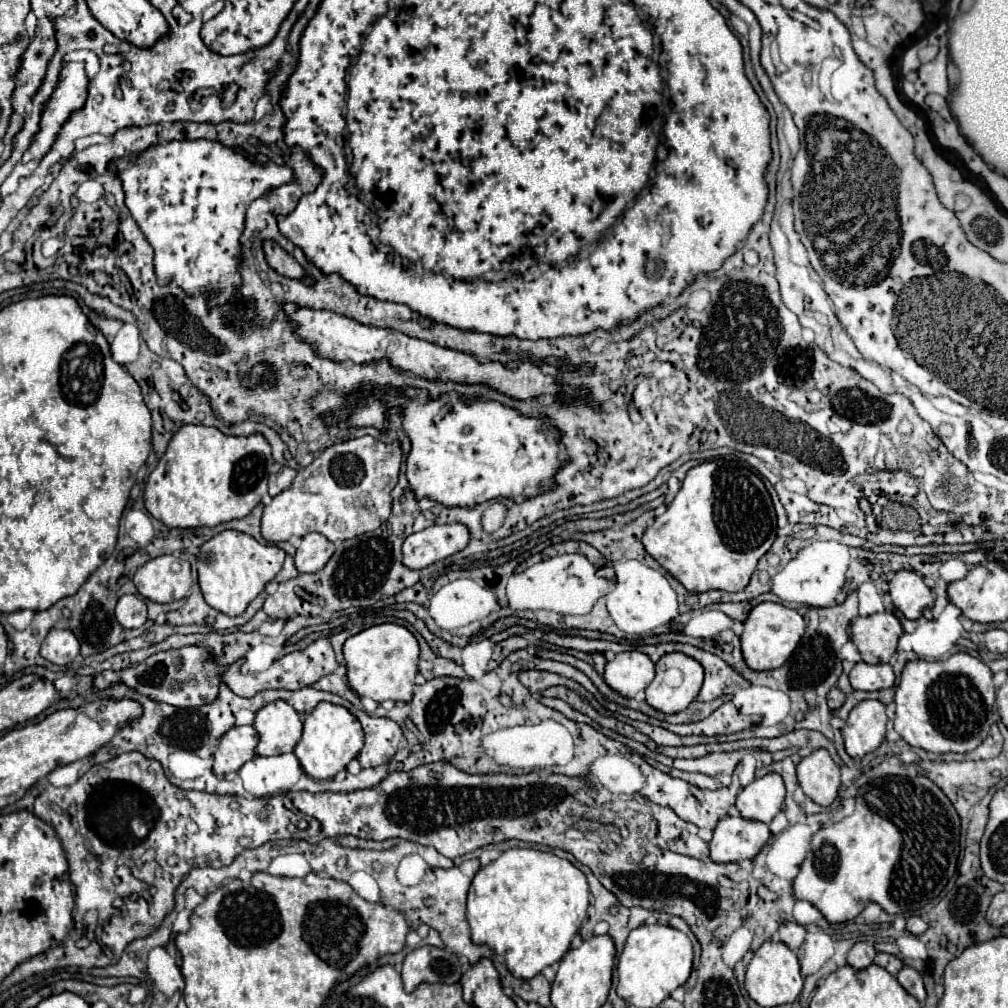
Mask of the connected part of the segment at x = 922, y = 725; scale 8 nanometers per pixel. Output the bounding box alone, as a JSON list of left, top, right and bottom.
[895,652,995,752]

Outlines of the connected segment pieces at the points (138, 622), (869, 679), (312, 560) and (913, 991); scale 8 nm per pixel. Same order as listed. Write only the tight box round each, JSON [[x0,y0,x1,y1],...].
[[115,596,147,628],[849,662,895,690],[295,532,335,572],[897,966,927,1004]]

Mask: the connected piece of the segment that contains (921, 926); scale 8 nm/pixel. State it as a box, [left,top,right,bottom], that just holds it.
[907,916,927,936]

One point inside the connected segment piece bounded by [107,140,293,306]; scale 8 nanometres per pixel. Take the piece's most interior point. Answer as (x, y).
(189, 197)

